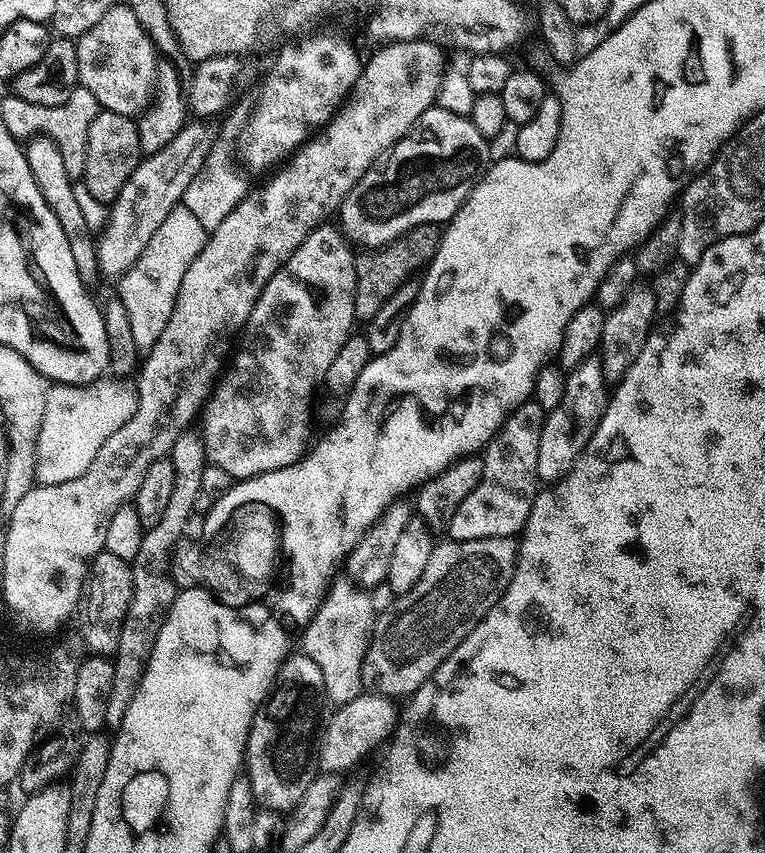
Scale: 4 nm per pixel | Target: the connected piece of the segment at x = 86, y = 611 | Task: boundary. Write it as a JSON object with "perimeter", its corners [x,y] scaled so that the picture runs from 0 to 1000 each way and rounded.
{"perimeter":[[[131,647],[115,662],[115,676],[110,679],[110,691],[105,707],[97,719],[97,733],[105,740],[103,754],[116,766],[145,770],[154,762],[154,747],[159,744],[159,729],[165,715],[170,715],[170,701],[175,696],[175,678],[169,658],[153,654],[150,649]]]}

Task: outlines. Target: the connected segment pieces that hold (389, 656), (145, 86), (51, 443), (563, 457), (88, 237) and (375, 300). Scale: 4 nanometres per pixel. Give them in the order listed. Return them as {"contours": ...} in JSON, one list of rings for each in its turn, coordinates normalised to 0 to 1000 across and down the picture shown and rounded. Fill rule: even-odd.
{"contours":[[[[671,630],[625,631],[614,635],[576,632],[566,641],[557,669],[535,694],[519,698],[507,714],[493,721],[486,734],[486,749],[481,751],[478,771],[473,776],[473,800],[482,812],[508,818],[532,818],[545,811],[554,801],[583,776],[583,771],[601,756],[604,748],[625,734],[630,725],[656,701],[661,687],[675,667],[677,638]]],[[[148,4],[128,30],[103,42],[99,57],[103,102],[118,106],[135,130],[174,138],[192,130],[204,107],[207,62],[171,7]]],[[[146,448],[135,455],[135,449],[123,450],[75,450],[69,449],[60,462],[59,484],[55,489],[54,506],[48,513],[47,567],[75,567],[92,565],[92,560],[102,560],[102,556],[112,556],[118,542],[123,542],[123,532],[133,528],[144,505],[144,498],[163,497],[178,479],[178,462],[166,449]]],[[[783,416],[767,417],[754,431],[741,437],[740,462],[735,462],[735,471],[712,487],[708,513],[703,513],[703,556],[707,564],[725,565],[748,550],[761,528],[766,528],[776,504],[782,504],[796,463],[797,448],[790,442]]],[[[47,158],[30,170],[31,184],[39,195],[39,204],[44,213],[50,213],[50,223],[55,223],[55,232],[65,246],[71,246],[71,256],[76,256],[76,265],[81,265],[81,274],[86,274],[86,284],[92,284],[92,294],[97,302],[97,312],[102,312],[102,321],[107,331],[116,335],[128,328],[129,312],[125,302],[125,281],[123,270],[112,265],[112,256],[97,232],[94,222],[97,212],[89,208],[86,190],[81,190],[81,176],[76,176],[76,166],[64,159]]],[[[548,263],[531,274],[525,274],[519,281],[511,281],[507,286],[501,286],[494,291],[472,294],[475,297],[465,300],[463,359],[465,369],[472,376],[486,375],[489,368],[494,368],[499,354],[505,354],[505,349],[510,349],[510,345],[520,340],[520,335],[540,327],[545,322],[544,318],[548,320],[569,302],[576,275],[576,268],[571,264]]]]}

